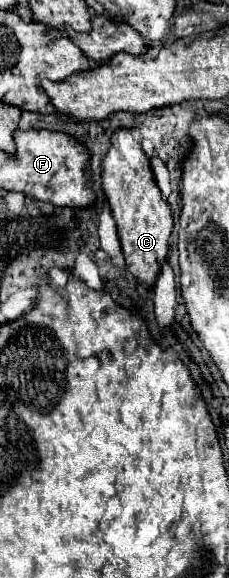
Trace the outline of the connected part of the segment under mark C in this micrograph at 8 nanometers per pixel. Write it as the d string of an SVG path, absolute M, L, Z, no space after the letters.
M117 128L111 136L111 148L103 162L103 192L109 200L113 218L117 222L117 232L121 240L121 250L125 256L127 270L141 280L145 286L153 286L161 264L167 256L167 244L173 230L173 210L169 202L161 196L161 190L151 172L151 164L135 140L129 128Z

